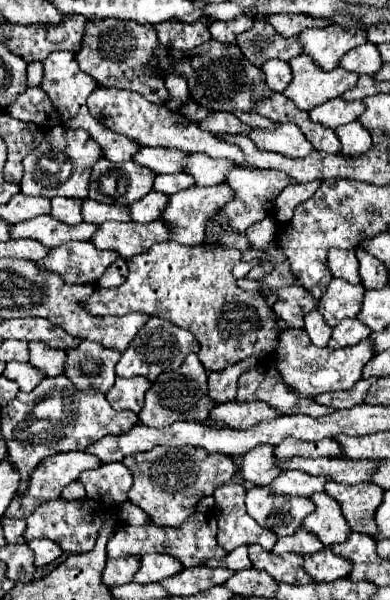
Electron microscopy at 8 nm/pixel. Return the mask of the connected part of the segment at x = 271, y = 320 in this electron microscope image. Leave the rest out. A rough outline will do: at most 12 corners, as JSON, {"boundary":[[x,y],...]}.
{"boundary":[[158,242],[128,258],[96,316],[146,312],[190,330],[208,372],[274,352],[236,248]]}

